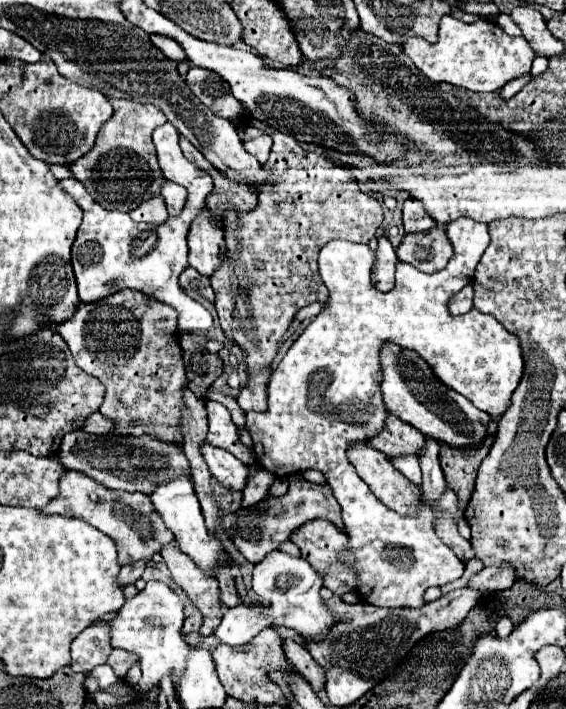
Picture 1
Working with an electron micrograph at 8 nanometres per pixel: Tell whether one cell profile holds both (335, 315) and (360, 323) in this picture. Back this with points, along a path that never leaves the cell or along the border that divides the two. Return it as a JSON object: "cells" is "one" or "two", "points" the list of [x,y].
{"cells":"one","points":[[348,325]]}

